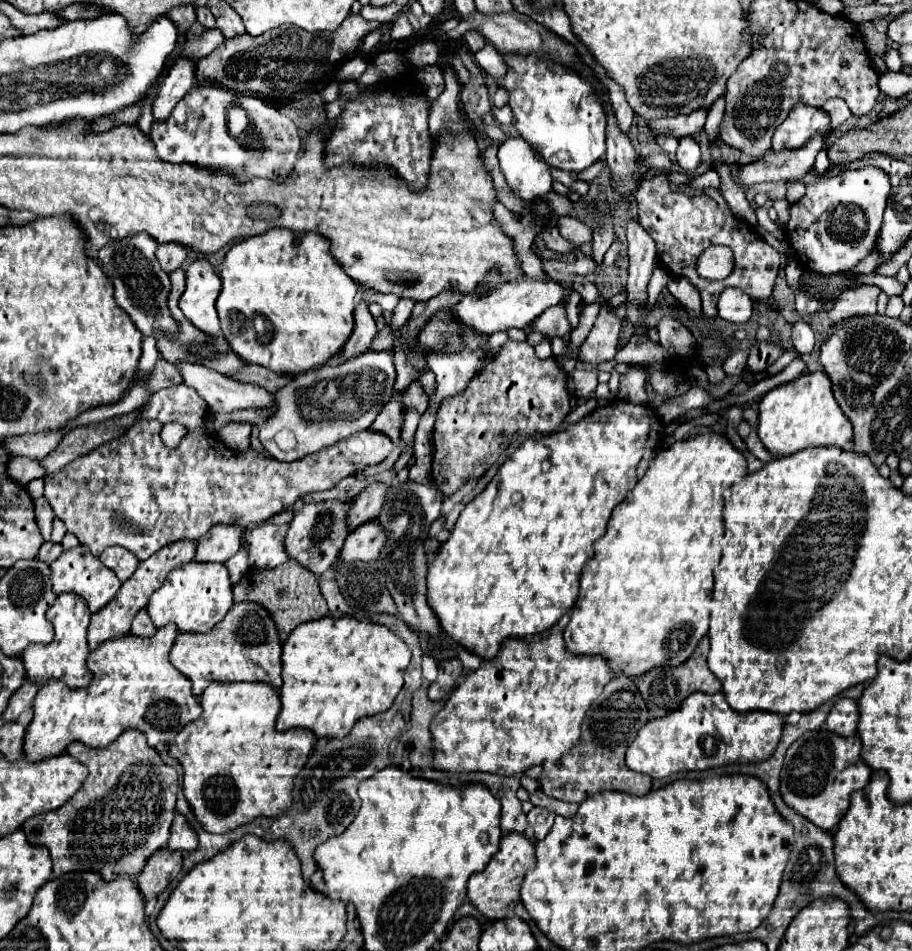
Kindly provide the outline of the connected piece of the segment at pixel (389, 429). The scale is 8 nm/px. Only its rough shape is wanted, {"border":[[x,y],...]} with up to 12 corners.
{"border":[[389,401],[371,429],[389,435],[401,445],[403,407]]}

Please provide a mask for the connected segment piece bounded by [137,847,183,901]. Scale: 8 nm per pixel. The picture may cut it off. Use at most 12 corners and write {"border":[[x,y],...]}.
{"border":[[155,851],[137,877],[147,901],[177,877],[181,851]]}

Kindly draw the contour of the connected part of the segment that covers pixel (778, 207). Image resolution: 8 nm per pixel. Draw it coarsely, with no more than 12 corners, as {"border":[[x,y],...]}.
{"border":[[773,201],[779,215],[779,227],[789,219],[789,201]]}

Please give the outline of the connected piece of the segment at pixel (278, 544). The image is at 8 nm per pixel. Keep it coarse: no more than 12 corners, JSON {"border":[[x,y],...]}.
{"border":[[289,525],[255,527],[247,535],[249,565],[271,569],[289,561]]}

